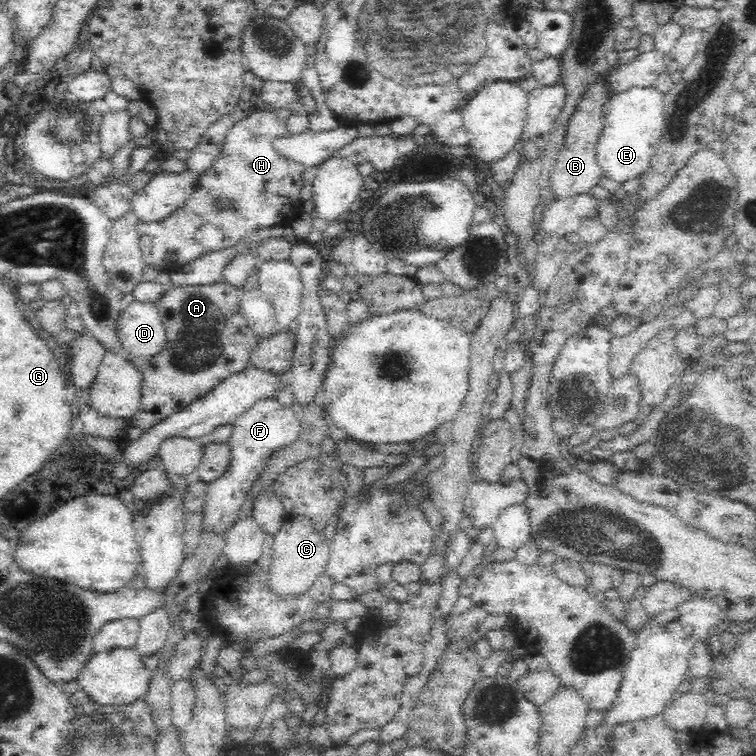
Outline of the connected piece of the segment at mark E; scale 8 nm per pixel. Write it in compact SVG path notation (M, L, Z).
M654 86L633 87L621 93L613 92L604 106L603 127L598 146L598 164L603 174L617 182L639 177L651 163L662 140L665 118L665 94Z

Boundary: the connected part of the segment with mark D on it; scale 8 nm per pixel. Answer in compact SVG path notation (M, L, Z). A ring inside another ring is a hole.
M135 300L125 307L120 320L120 339L128 347L128 358L139 363L166 348L166 323L158 303Z

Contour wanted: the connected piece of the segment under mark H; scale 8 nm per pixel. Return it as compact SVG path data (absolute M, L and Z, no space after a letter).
M257 105L247 118L234 125L234 128L226 134L224 148L220 158L214 162L212 168L202 174L198 188L194 196L188 200L188 204L180 212L168 216L162 222L154 222L150 225L140 222L139 236L142 259L145 264L151 266L151 274L156 268L162 270L174 270L176 266L186 266L209 252L223 249L236 244L239 239L246 238L248 234L260 230L260 228L272 228L275 226L287 227L300 214L302 198L300 192L304 188L304 170L306 165L296 161L294 157L282 155L274 142L286 140L293 135L288 128L286 119L280 118L274 108Z

